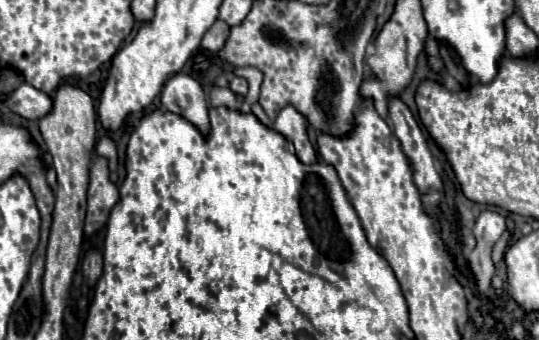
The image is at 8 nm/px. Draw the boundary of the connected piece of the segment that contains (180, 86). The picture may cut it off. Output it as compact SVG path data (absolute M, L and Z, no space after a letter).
M174 74L166 80L160 102L166 110L184 116L198 126L202 134L208 134L208 100L202 86L188 74Z

